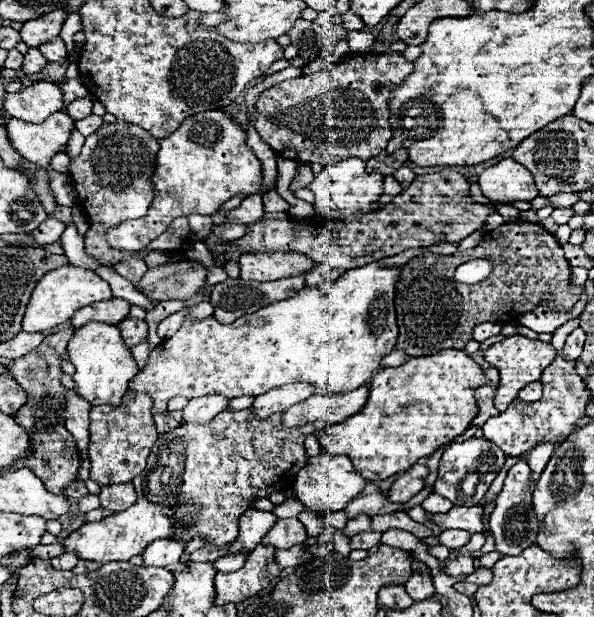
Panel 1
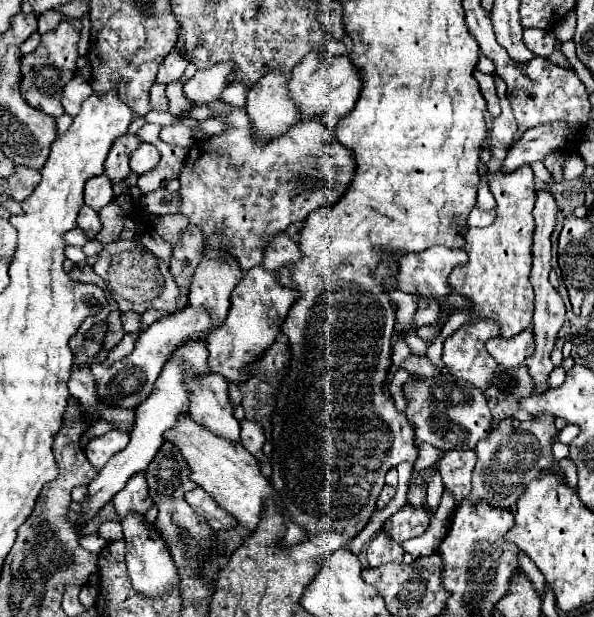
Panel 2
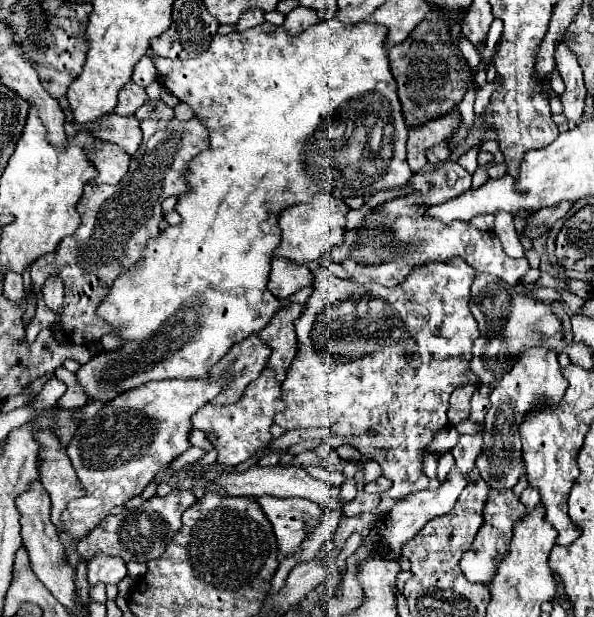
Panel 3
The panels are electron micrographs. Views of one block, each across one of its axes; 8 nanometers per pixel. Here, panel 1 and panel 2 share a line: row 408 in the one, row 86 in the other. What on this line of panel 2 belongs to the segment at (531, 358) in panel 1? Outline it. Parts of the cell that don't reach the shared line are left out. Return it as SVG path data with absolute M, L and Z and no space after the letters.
M496 78L498 96L502 100L502 114L494 118L490 130L490 152L492 158L486 164L486 180L494 200L498 202L496 220L486 228L468 228L466 230L466 254L468 264L462 268L454 268L448 282L452 292L458 296L466 296L470 300L468 310L474 314L474 320L492 320L500 326L502 338L512 338L518 332L532 326L534 312L534 292L530 284L530 268L532 268L532 234L534 234L534 176L530 166L522 166L512 174L500 174L500 164L506 158L506 152L512 144L512 138L518 130L514 120L510 102L506 98L506 84Z

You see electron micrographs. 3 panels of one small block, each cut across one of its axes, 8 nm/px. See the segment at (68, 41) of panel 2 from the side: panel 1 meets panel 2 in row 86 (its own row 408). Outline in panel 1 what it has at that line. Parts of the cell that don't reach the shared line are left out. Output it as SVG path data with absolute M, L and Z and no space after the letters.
M64 330L58 334L50 334L44 338L42 346L38 350L16 358L14 364L8 368L8 372L14 376L14 380L26 390L28 402L14 414L14 420L18 426L22 426L30 434L32 442L32 454L18 460L18 468L32 470L46 488L50 488L56 494L62 494L64 488L78 478L80 468L80 454L76 448L76 442L72 434L64 428L64 394L66 388L60 384L60 364L68 358L66 344L72 336L72 330Z

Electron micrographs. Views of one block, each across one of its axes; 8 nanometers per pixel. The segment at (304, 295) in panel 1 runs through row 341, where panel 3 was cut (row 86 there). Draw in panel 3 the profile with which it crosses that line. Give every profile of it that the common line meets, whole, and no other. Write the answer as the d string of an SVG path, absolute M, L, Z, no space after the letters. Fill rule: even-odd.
M336 16L330 20L320 20L318 24L310 26L308 30L304 30L300 36L290 38L280 26L274 26L270 22L264 22L256 28L250 28L246 32L230 32L226 36L216 34L210 48L206 52L202 52L196 58L190 60L170 60L170 58L158 58L154 56L156 62L156 70L158 70L158 82L162 82L172 94L176 94L180 100L188 102L194 110L194 114L198 114L198 118L204 122L204 126L208 126L210 130L210 146L208 150L204 150L202 154L194 156L186 178L192 186L190 194L184 194L182 198L178 198L176 204L176 212L182 216L182 222L178 226L168 226L164 232L160 232L158 238L150 240L146 250L142 252L142 258L124 274L120 274L112 288L108 290L106 298L102 300L102 304L98 306L96 314L100 320L104 320L106 324L110 324L114 328L114 336L120 338L122 346L116 350L108 350L102 352L94 358L90 358L86 364L82 364L76 372L76 382L82 386L84 394L90 400L100 400L100 402L110 402L114 400L118 394L138 388L146 382L152 380L164 380L164 378L192 378L192 376L206 376L210 372L210 368L230 350L232 344L242 342L242 338L246 338L246 334L252 332L260 332L270 318L274 316L274 312L280 308L280 300L274 298L274 294L270 294L270 290L266 288L268 284L268 274L270 274L270 258L274 254L274 248L280 242L280 230L276 226L276 216L278 210L290 206L290 204L302 204L308 202L316 192L326 192L326 194L334 194L336 198L350 198L350 196L372 196L380 190L388 190L388 188L402 188L404 184L408 184L412 172L410 166L406 162L406 138L408 138L408 130L400 112L400 102L398 102L398 94L396 94L396 80L392 76L390 70L390 60L388 60L388 50L386 50L386 36L388 36L388 28L374 24L374 22L358 22L358 24L344 24L340 22ZM372 92L386 92L386 98L382 98L382 106L376 110L376 120L380 120L384 124L384 136L380 142L380 148L376 148L376 156L370 160L360 160L358 166L342 166L334 160L332 152L342 148L344 144L324 144L326 140L334 140L334 142L342 142L346 140L344 128L342 124L346 124L346 120L352 118L354 112L358 112L360 108L366 108L364 104L372 102L372 100L380 100L380 96L368 96Z

